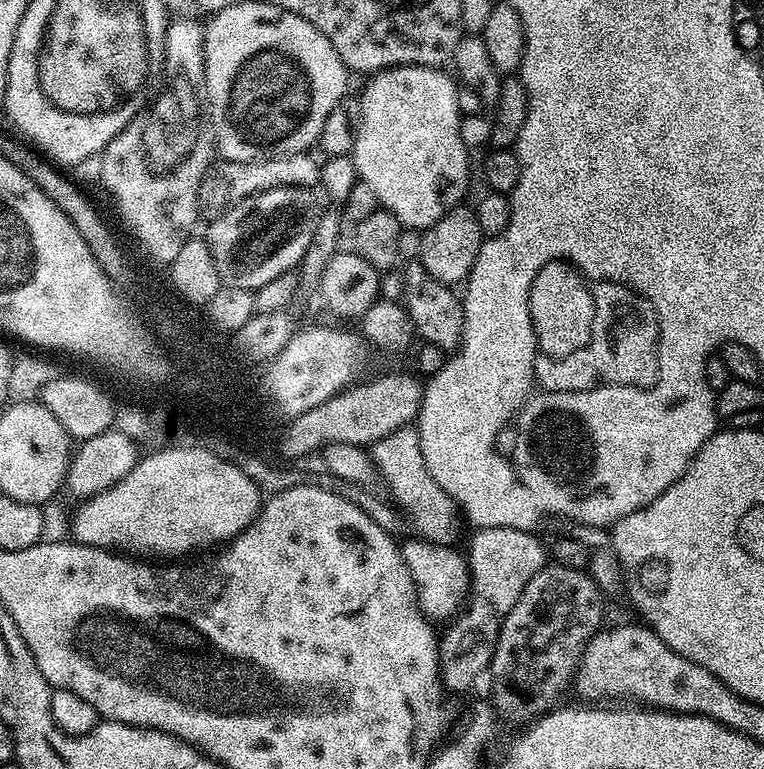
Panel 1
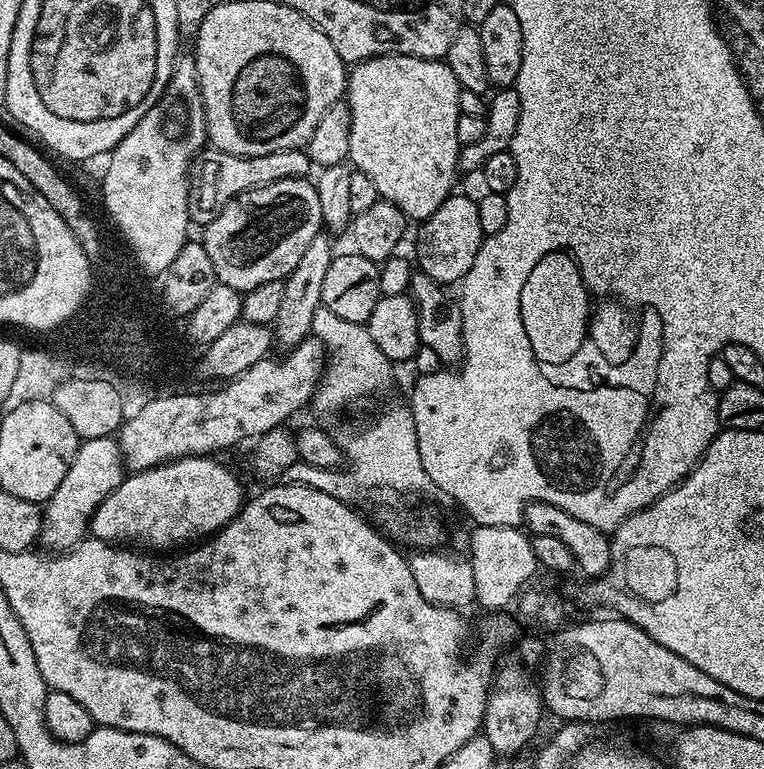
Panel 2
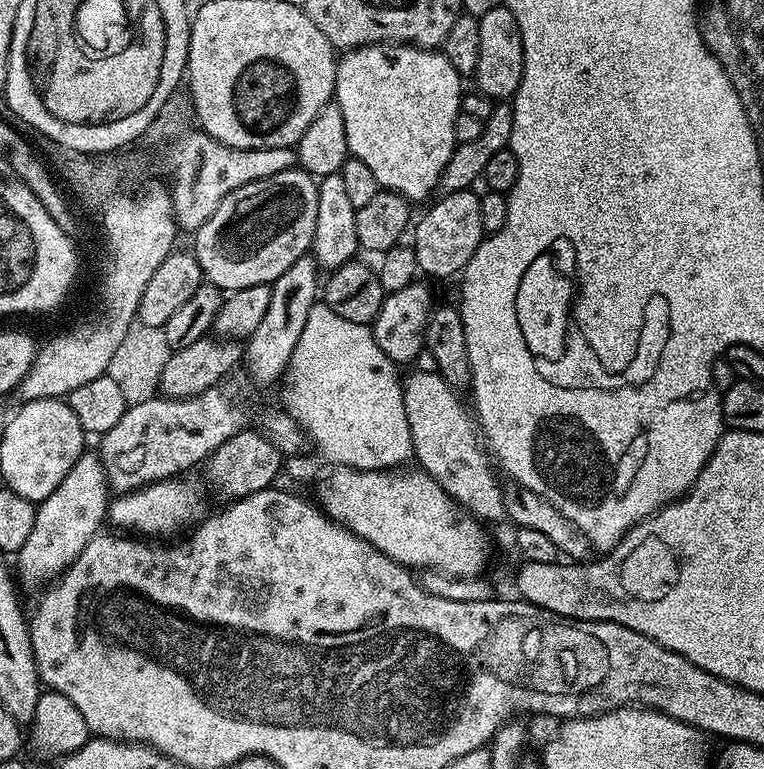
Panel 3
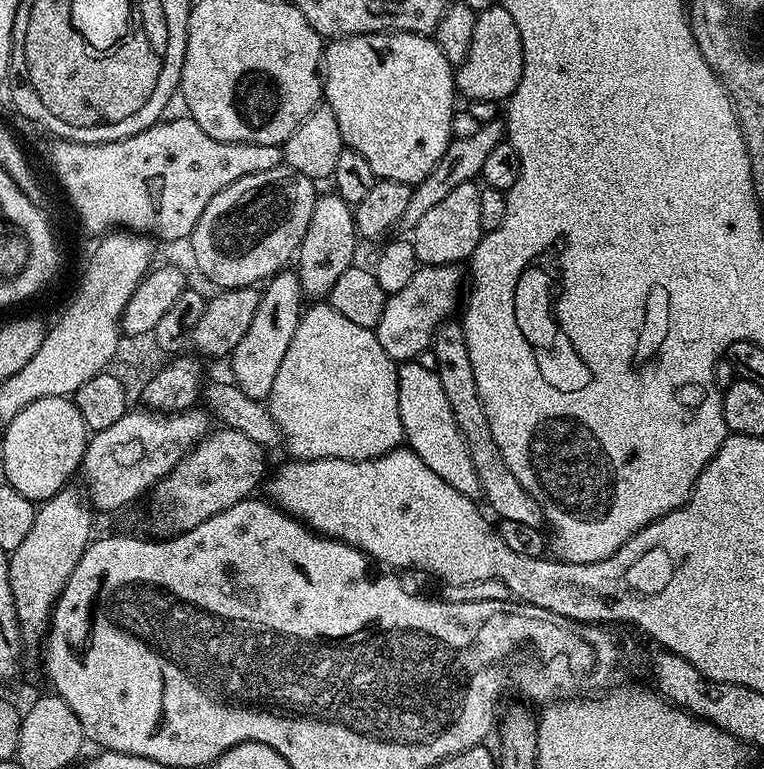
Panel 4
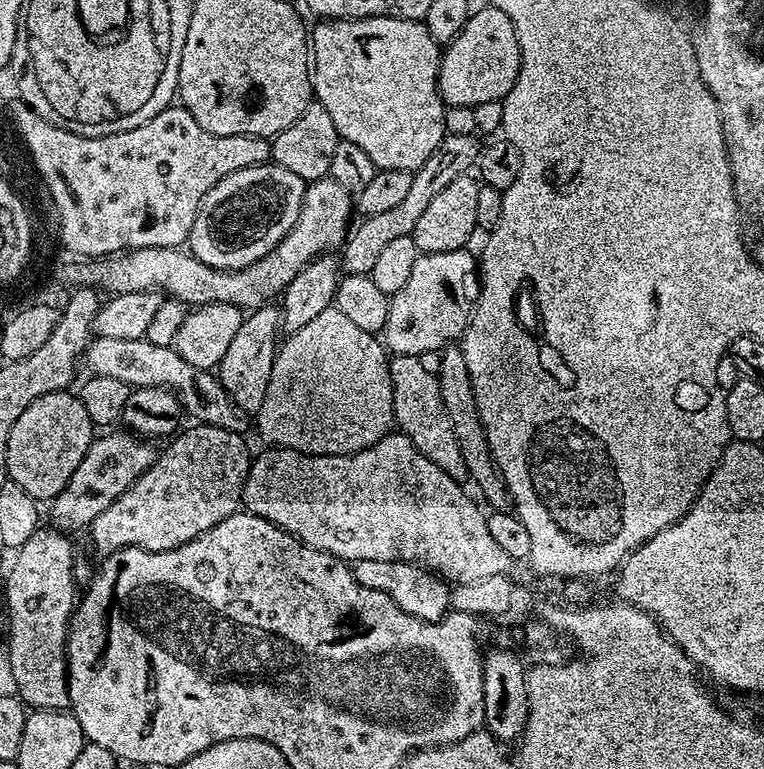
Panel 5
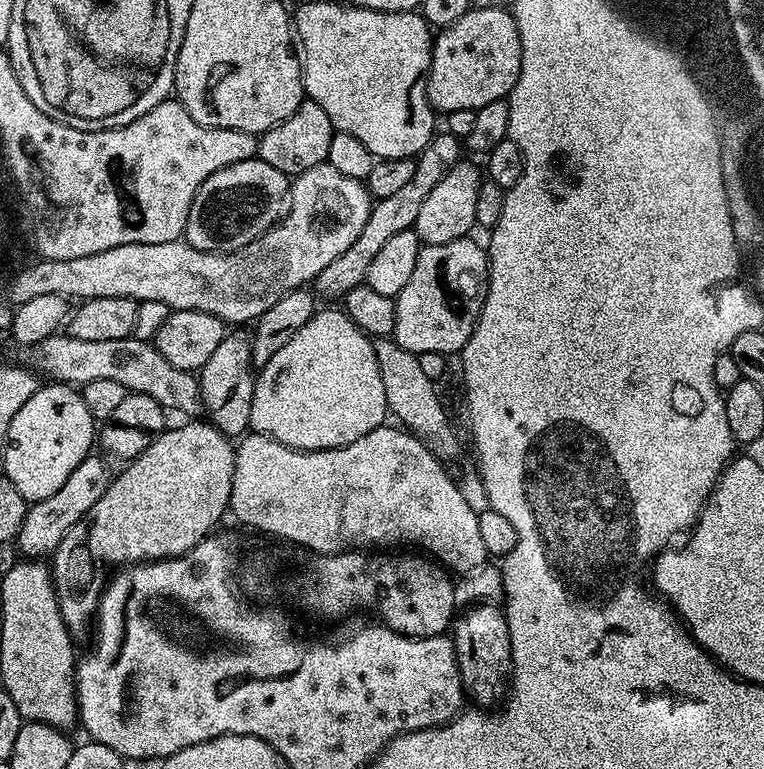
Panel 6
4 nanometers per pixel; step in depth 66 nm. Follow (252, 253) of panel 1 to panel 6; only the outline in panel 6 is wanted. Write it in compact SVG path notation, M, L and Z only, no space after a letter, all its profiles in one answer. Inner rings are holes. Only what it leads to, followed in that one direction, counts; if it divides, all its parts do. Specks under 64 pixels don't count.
M253 158L246 162L234 162L206 178L202 186L194 194L194 202L190 202L190 210L186 218L183 239L198 251L236 252L248 243L254 242L264 232L274 227L284 216L289 205L290 177L287 172L274 170L270 162Z

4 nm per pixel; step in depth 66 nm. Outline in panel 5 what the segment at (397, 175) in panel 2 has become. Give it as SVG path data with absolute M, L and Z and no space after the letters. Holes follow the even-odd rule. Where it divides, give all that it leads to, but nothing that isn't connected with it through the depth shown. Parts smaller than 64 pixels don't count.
M371 16L370 18L358 18L357 20L333 20L324 18L320 24L310 32L310 71L312 73L312 95L315 103L326 106L334 126L338 130L340 139L346 142L354 142L354 146L362 146L363 152L370 158L370 162L376 164L377 169L406 170L413 173L417 168L438 150L438 142L446 135L444 131L444 109L446 107L440 90L436 87L438 74L440 73L440 57L442 55L441 45L430 34L430 30L423 22L418 20L407 20L406 18L394 18L393 16Z

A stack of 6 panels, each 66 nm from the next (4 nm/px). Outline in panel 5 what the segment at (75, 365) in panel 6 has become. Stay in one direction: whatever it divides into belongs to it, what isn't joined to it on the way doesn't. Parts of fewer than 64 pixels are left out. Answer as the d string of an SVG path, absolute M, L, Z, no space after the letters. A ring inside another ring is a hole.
M95 337L85 348L84 363L88 372L100 377L112 377L120 382L126 382L133 388L170 388L175 392L181 409L192 416L195 423L218 425L231 432L245 433L248 426L247 415L243 413L229 398L228 392L220 384L219 377L210 370L190 366L185 359L177 354L173 347L157 346L145 339L120 339Z

